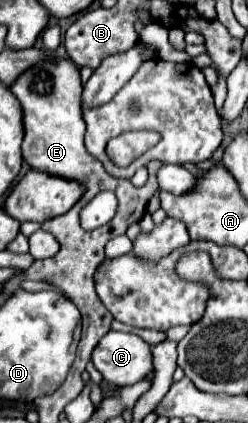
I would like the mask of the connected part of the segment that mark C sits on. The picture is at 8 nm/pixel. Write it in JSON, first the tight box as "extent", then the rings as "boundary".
{"extent":[91,331,155,387],"boundary":[[[109,331],[93,349],[91,361],[103,379],[117,387],[133,385],[155,371],[151,345],[133,333],[121,331]]]}

